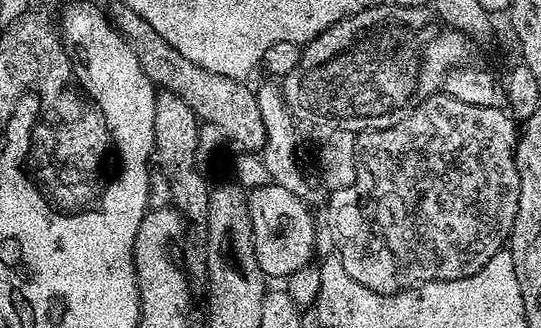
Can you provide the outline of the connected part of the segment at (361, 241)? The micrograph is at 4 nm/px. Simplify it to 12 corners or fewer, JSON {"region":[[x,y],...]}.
{"region":[[437,94],[356,137],[328,232],[383,296],[478,274],[518,124]]}

